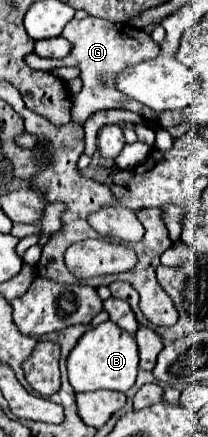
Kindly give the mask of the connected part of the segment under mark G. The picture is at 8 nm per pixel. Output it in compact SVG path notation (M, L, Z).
M87 17L83 21L77 21L77 19L69 21L65 31L63 31L63 37L73 45L73 49L67 57L63 57L63 59L39 59L35 53L31 53L31 55L27 55L27 63L31 65L31 69L45 69L45 71L51 71L51 69L57 69L57 67L63 67L63 65L81 69L83 89L73 99L73 109L71 109L73 121L83 125L87 121L87 117L93 115L99 109L129 109L133 113L139 113L143 119L153 121L159 127L171 127L171 125L179 123L179 119L181 119L179 113L175 113L175 111L157 113L149 107L141 107L139 101L131 101L127 95L119 93L113 85L113 77L121 69L135 65L143 59L153 59L153 57L159 55L159 47L155 45L155 41L145 31L139 31L131 25L111 23L111 21L99 19L99 17Z

